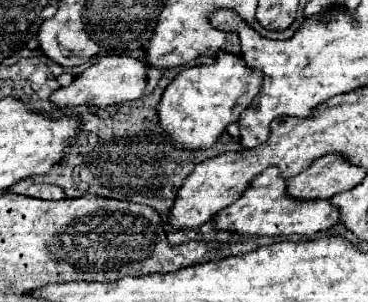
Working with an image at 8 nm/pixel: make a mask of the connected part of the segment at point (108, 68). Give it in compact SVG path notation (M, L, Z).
M101 56L97 62L93 62L83 74L75 78L75 82L67 88L59 88L53 96L51 102L59 108L63 106L111 106L111 104L121 104L129 100L137 100L145 96L147 88L147 70L149 66L143 64L141 60L133 56Z

